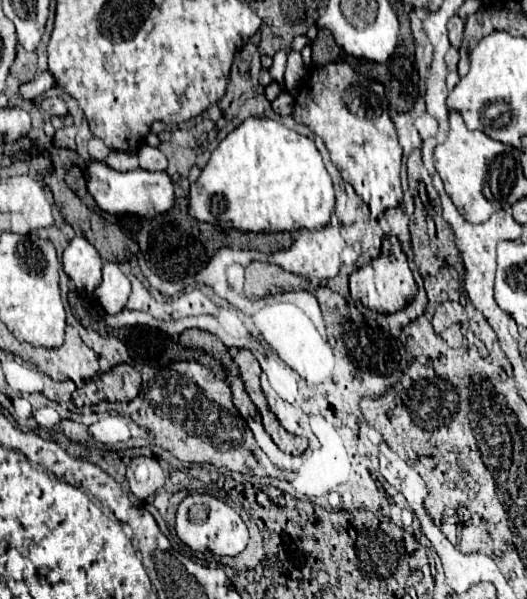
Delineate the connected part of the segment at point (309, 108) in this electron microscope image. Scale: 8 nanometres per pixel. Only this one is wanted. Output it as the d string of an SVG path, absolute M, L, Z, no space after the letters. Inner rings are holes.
M335 61L309 73L301 97L307 127L325 141L343 181L349 183L375 213L397 207L403 199L399 181L401 145L397 143L395 125L389 117L383 85L357 73L345 61Z

